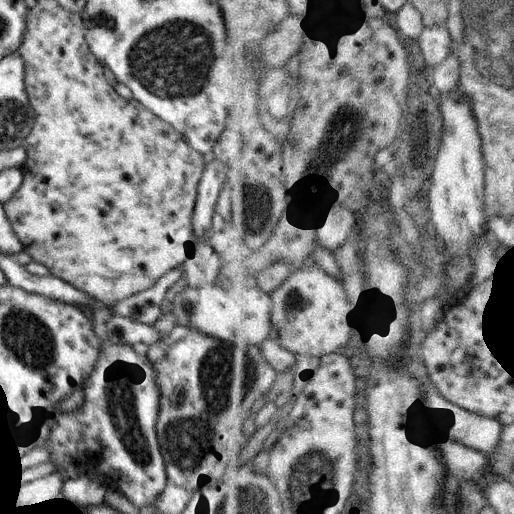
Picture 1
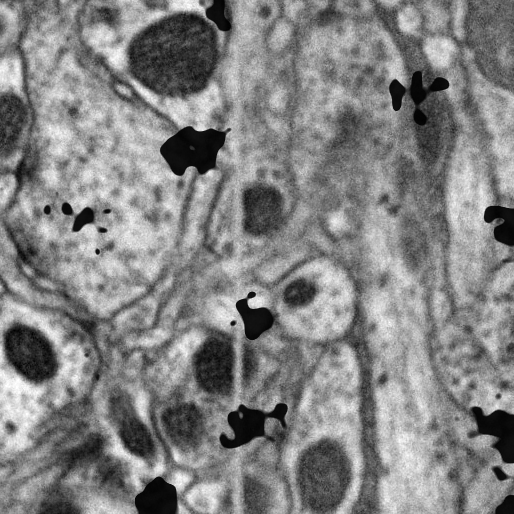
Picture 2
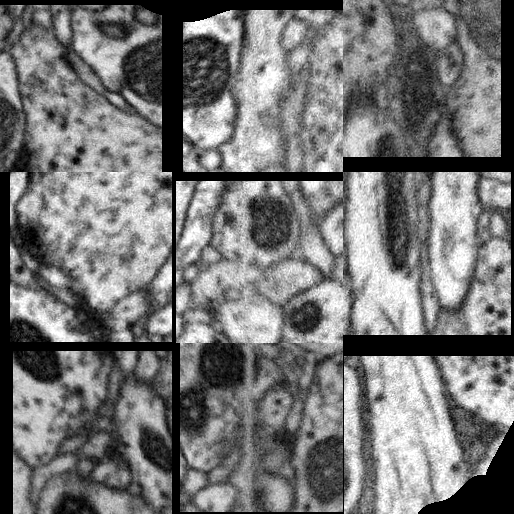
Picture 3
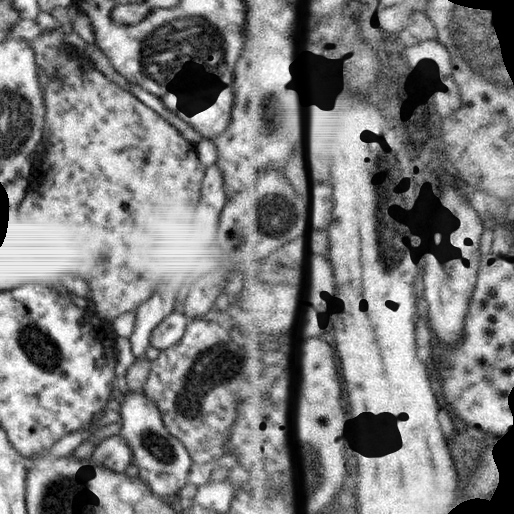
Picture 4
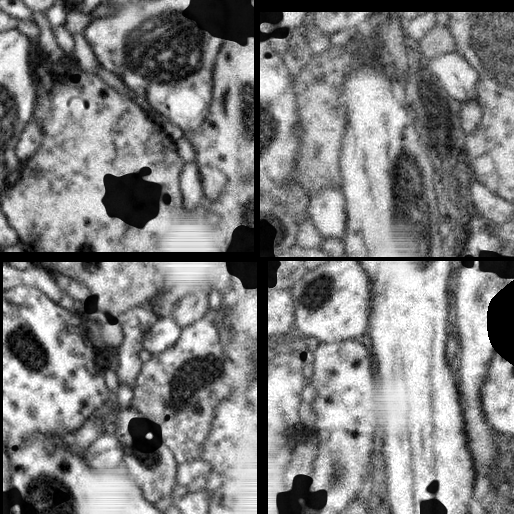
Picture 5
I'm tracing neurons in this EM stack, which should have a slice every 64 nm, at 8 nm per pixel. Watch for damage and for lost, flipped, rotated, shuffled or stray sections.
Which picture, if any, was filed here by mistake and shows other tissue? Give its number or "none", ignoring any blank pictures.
none

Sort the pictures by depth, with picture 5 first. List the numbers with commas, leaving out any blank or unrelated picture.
5, 4, 3, 2, 1

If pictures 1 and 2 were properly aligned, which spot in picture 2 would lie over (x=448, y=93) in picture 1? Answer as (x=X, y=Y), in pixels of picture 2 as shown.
(x=454, y=95)

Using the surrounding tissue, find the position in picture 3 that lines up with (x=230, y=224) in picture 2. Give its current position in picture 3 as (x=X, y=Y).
(x=236, y=228)

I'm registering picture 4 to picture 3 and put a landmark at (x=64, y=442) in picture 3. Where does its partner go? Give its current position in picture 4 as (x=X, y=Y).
(x=60, y=437)

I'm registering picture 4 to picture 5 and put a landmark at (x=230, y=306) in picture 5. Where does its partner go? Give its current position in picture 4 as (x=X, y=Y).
(x=238, y=301)

